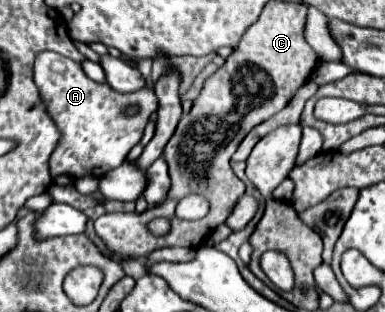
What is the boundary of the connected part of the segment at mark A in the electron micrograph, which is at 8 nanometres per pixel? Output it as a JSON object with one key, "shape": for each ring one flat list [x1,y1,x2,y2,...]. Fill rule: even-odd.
{"shape":[[57,52,37,54,35,84,47,104,47,112,63,134,57,150,49,160,53,178,61,174,67,174,71,178,95,174,97,178,101,178,103,174,107,174,107,170,121,166,129,150,143,138,145,124,159,106,153,90,143,88,133,94,115,92,111,90,111,86,97,84,87,78,81,64],[131,106,137,106,137,112,133,116,125,114,125,110]]}

